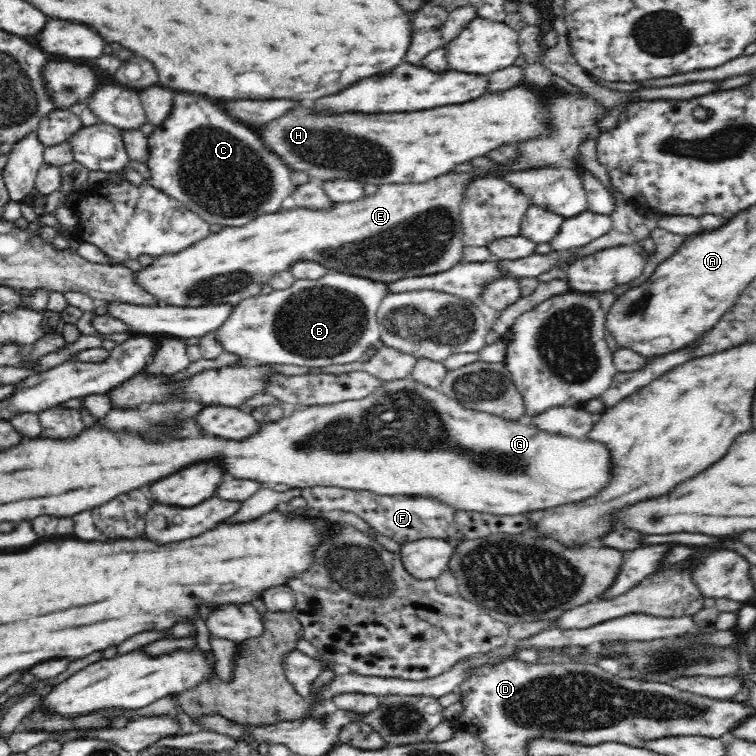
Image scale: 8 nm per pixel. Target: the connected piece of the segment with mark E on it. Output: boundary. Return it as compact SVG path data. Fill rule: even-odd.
M479 169L475 173L463 172L456 174L456 171L443 174L442 176L428 180L428 182L421 183L406 183L406 184L385 184L380 185L377 191L372 195L366 195L355 202L340 202L334 203L331 208L325 210L312 210L298 207L295 210L282 210L278 213L264 214L251 222L244 224L244 226L236 227L222 227L218 232L210 233L206 238L195 242L192 246L181 250L176 254L165 254L159 257L154 257L154 263L141 272L135 274L137 284L139 284L146 292L153 294L163 304L182 307L198 307L215 304L232 304L237 305L245 298L256 296L259 294L259 288L268 284L272 276L282 271L288 271L289 268L298 261L312 261L326 267L330 271L338 271L344 274L356 275L362 274L362 278L374 279L376 282L396 282L398 278L412 278L418 275L429 275L446 272L454 268L458 263L465 262L463 251L466 247L463 241L463 224L461 219L461 203L463 199L466 184L470 182L470 178L476 176L486 176L486 171Z

